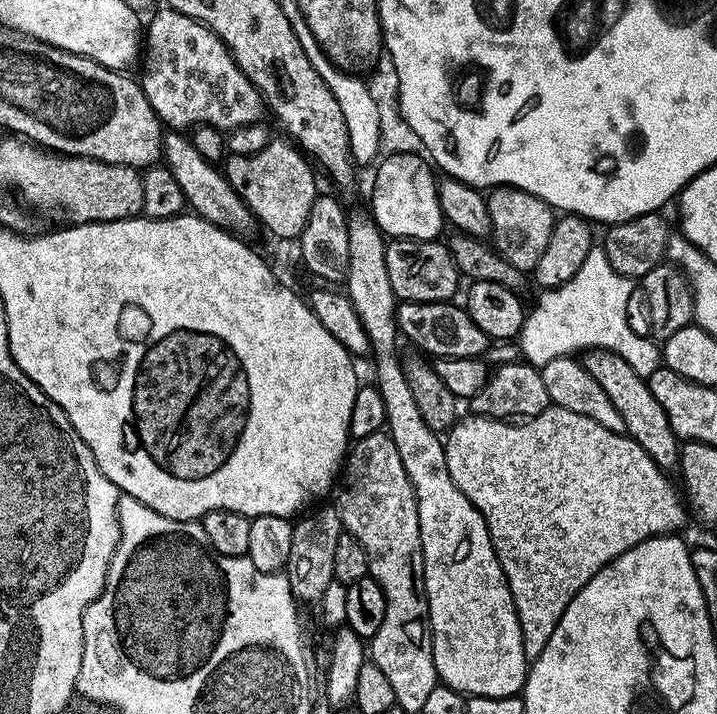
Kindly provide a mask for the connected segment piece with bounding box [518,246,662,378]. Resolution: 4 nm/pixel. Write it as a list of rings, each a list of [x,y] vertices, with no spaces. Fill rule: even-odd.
[[[593,246],[582,261],[582,267],[570,282],[541,291],[536,305],[524,317],[518,337],[525,361],[542,366],[559,356],[570,356],[581,350],[605,348],[617,352],[638,374],[647,377],[661,367],[662,352],[655,339],[639,336],[628,321],[628,303],[632,300],[633,277],[618,274],[610,266],[603,247]]]

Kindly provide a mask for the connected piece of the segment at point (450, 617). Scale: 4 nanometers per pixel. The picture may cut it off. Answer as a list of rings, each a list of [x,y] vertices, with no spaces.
[[[354,214],[349,217],[347,234],[350,262],[347,264],[344,292],[350,298],[351,305],[354,306],[355,313],[358,314],[359,321],[367,332],[370,360],[373,360],[375,366],[374,386],[382,394],[386,407],[386,431],[392,437],[394,446],[398,446],[398,455],[402,457],[406,478],[410,478],[410,486],[416,495],[418,530],[422,538],[424,555],[424,593],[428,599],[428,624],[432,628],[434,666],[439,683],[466,696],[486,698],[515,696],[524,687],[530,661],[522,646],[522,630],[518,622],[514,598],[510,594],[506,574],[502,574],[498,554],[494,554],[492,539],[482,514],[478,514],[474,502],[470,502],[470,498],[466,498],[466,494],[462,494],[462,490],[454,486],[454,478],[450,478],[450,466],[446,466],[445,441],[441,433],[426,426],[410,391],[409,383],[405,381],[402,358],[398,356],[400,335],[395,318],[398,301],[393,294],[386,269],[386,238],[377,227],[375,220],[366,214],[364,216]]]

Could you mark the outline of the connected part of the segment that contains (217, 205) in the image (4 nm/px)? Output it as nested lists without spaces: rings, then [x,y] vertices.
[[[172,130],[164,137],[163,163],[174,174],[174,182],[182,186],[184,203],[201,220],[208,220],[214,226],[225,228],[233,234],[245,234],[254,225],[254,217],[246,202],[232,189],[228,177],[217,165],[211,164],[198,150],[194,150],[191,139],[179,131]]]

